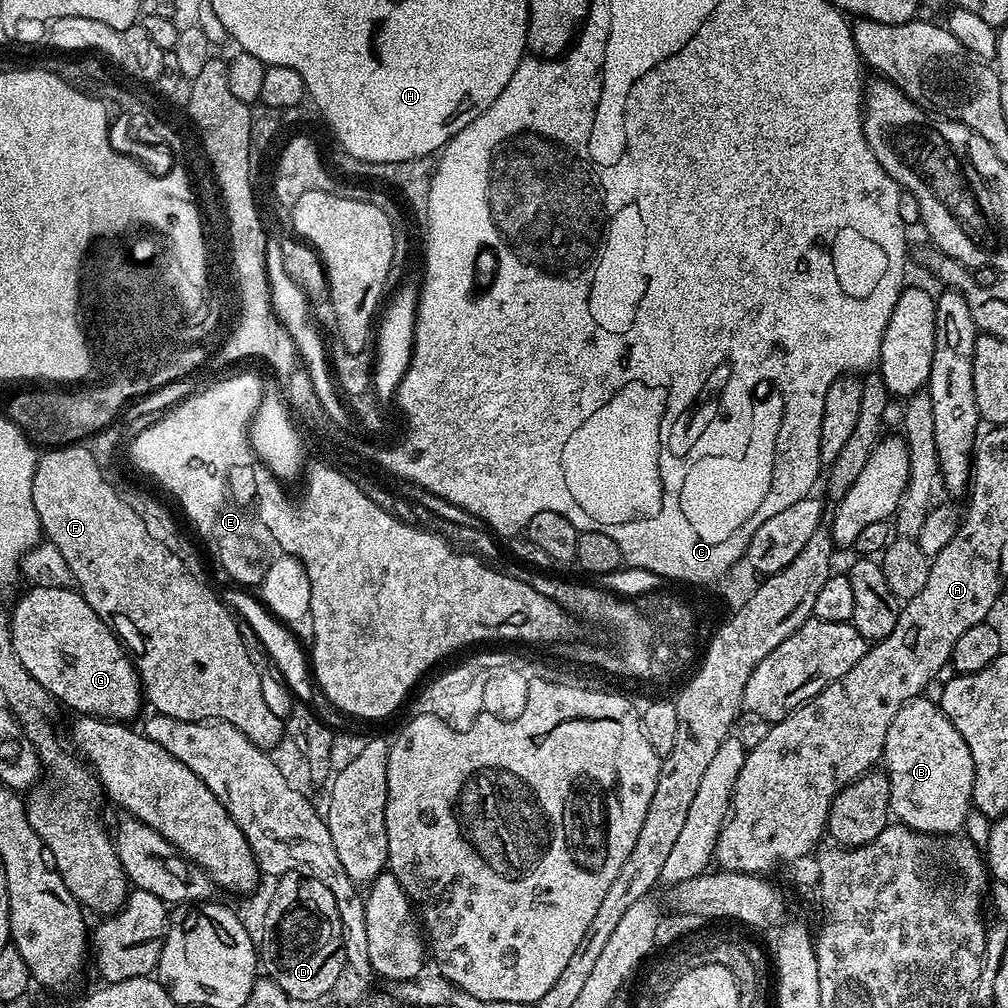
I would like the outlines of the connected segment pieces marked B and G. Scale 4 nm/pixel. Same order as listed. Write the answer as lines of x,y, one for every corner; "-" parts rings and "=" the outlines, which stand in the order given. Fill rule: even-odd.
919,696
904,704
902,710
894,716
894,720
891,722
889,730
887,730
882,760
885,769
887,770
886,775
888,781
891,783
890,798
888,800
889,811
899,823
902,823
917,832
928,832
932,835
955,835
962,830
960,828
965,824
969,812
970,814
972,812
972,792
974,780
973,758
970,755
969,746
966,745
966,740
962,738
957,728
953,726
953,723
950,722
948,718
946,718
944,712
941,711
939,705
933,699
930,701
926,699
926,696
=
75,587
71,588
33,588
11,609
12,645
22,658
22,666
34,674
53,700
73,708
73,713
81,716
99,716
101,720
117,722
131,721
131,716
140,712
142,689
136,667
115,632
94,614
92,607
85,602

